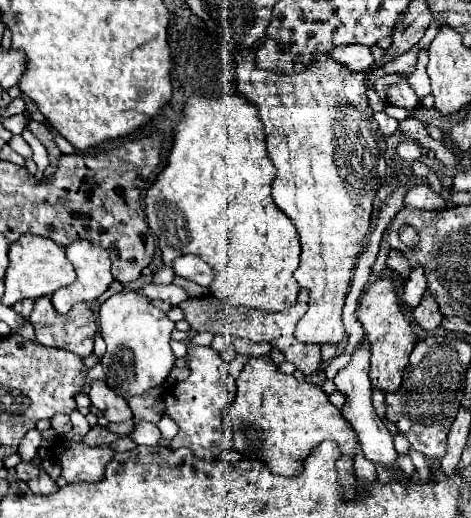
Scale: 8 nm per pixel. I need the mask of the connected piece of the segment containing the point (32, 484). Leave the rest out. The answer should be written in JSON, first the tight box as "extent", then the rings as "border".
{"extent":[28,464,59,495],"border":[[[40,464],[35,465],[39,470],[39,475],[36,479],[30,479],[28,481],[28,486],[33,493],[38,495],[50,495],[58,491],[59,486],[56,481],[44,473],[44,469]]]}

